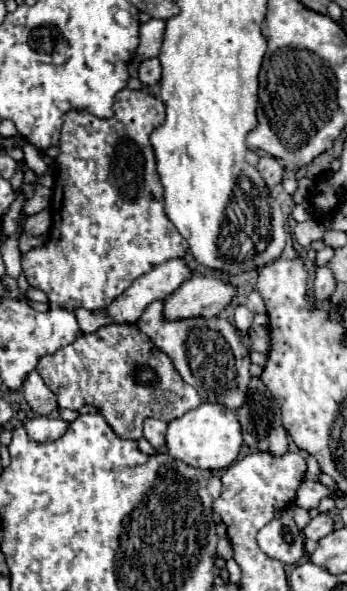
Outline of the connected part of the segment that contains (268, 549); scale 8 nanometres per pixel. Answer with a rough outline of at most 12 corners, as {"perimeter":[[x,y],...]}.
{"perimeter":[[294,503],[256,537],[260,549],[284,565],[304,557]]}

